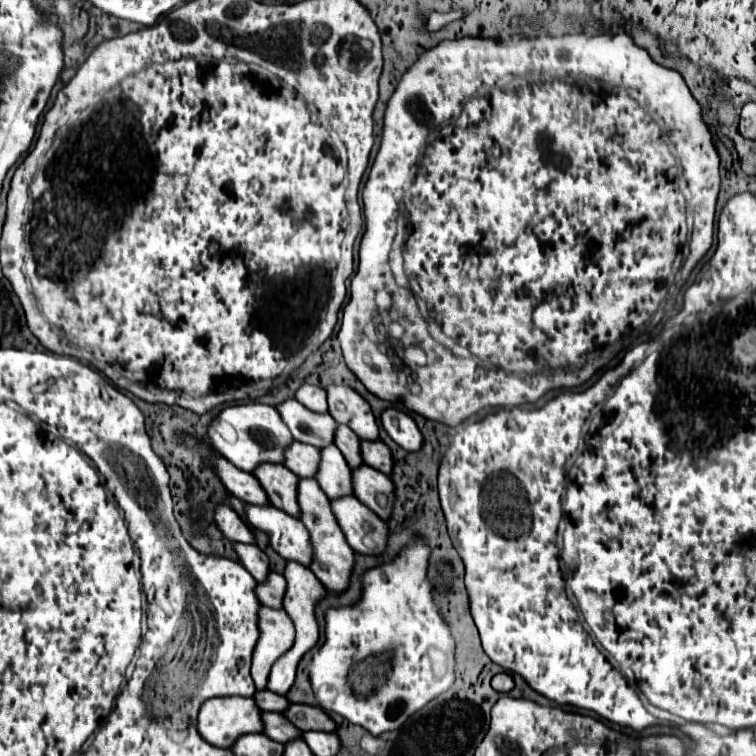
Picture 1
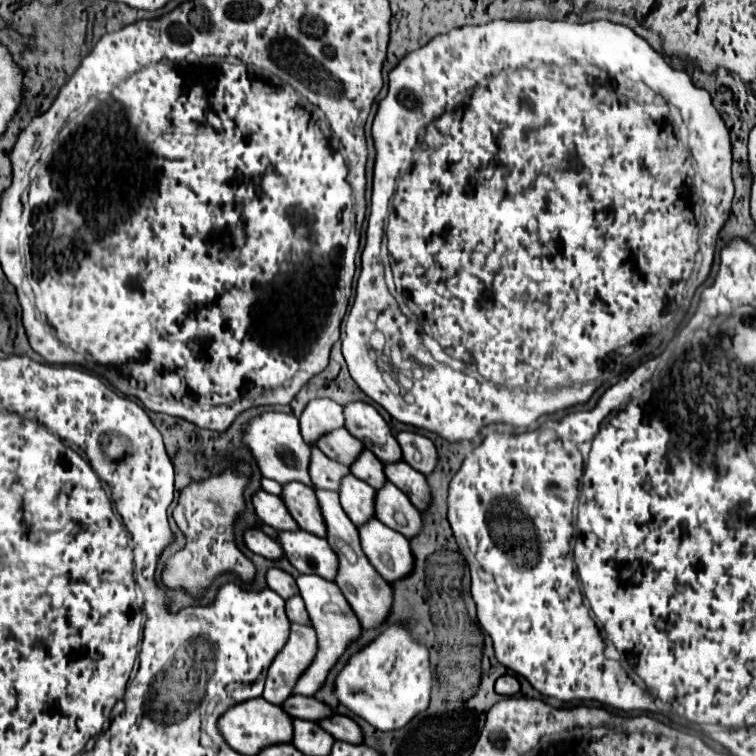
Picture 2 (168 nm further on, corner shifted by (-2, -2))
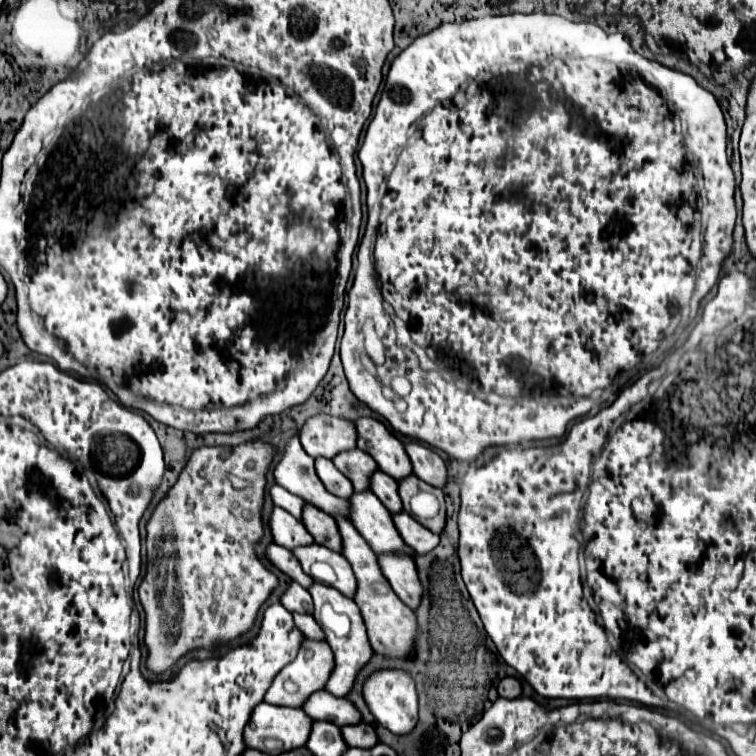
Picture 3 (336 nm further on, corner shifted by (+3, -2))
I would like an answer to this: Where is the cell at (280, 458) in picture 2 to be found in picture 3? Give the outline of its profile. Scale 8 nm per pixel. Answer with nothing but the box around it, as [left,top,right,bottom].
[275,437,351,519]

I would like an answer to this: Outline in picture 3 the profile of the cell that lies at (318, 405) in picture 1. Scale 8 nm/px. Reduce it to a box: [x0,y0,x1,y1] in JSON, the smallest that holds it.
[301,415,357,459]

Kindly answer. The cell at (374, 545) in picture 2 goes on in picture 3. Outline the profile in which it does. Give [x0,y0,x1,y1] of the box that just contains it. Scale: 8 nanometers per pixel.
[379,553,423,611]

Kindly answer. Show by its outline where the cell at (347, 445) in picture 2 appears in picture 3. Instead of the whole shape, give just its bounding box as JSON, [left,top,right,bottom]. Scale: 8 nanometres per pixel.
[333,449,379,491]

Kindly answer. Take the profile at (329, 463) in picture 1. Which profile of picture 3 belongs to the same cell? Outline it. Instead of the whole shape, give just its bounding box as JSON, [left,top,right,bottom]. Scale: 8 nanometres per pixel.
[349,491,417,557]

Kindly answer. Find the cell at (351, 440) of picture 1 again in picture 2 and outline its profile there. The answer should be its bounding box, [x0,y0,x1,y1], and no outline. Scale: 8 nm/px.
[350,449,386,489]

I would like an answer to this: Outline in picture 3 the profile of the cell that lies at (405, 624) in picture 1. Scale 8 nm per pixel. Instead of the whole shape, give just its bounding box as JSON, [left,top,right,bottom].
[363,669,417,735]

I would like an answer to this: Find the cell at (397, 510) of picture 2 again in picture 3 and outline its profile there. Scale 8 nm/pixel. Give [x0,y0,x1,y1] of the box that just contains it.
[393,513,439,555]

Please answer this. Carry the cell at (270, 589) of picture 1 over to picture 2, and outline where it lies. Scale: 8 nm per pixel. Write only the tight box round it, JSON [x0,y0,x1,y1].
[286,595,310,625]

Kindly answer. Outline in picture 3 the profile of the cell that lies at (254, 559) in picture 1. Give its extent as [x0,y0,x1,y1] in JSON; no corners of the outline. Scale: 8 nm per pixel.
[281,583,313,613]

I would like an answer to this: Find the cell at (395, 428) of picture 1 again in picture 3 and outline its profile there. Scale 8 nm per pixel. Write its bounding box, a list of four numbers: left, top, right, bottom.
[405,441,447,489]

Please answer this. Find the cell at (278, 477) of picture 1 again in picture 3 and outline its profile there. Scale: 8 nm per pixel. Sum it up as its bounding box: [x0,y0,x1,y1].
[303,505,341,553]

